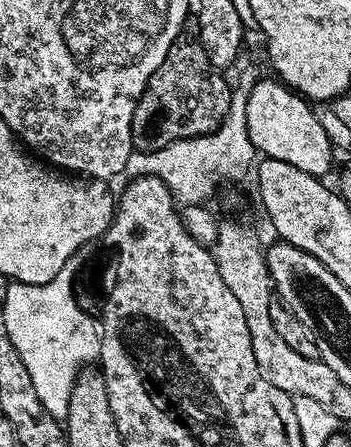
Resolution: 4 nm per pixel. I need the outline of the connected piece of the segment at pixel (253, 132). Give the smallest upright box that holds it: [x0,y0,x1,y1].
[246,79,334,178]

